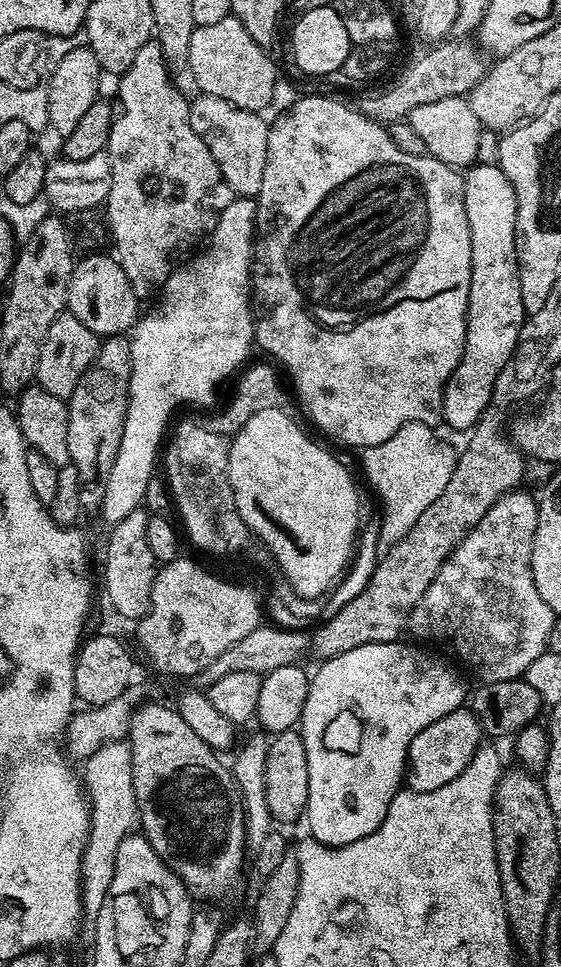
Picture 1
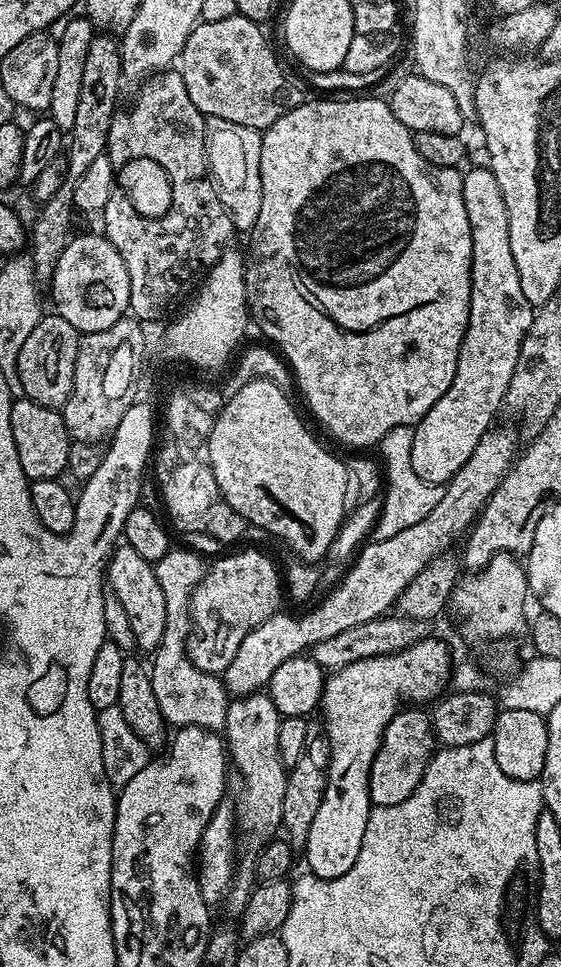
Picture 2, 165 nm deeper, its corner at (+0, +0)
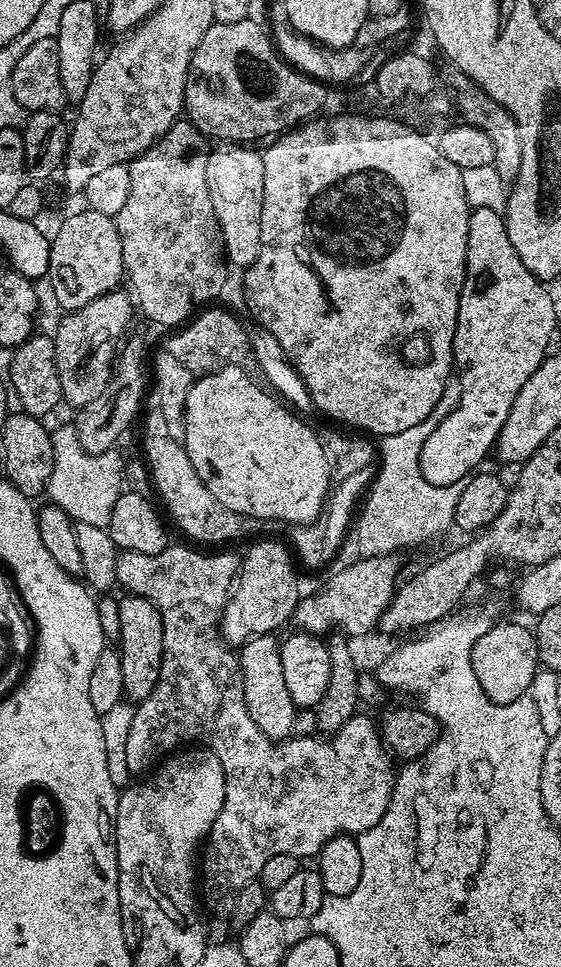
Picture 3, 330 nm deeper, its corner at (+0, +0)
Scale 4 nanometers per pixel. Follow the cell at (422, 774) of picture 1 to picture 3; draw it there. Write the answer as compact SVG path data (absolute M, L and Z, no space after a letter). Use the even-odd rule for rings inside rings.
M169 543L168 547L162 549L158 554L120 552L116 558L118 562L118 570L116 571L117 585L121 589L124 587L124 590L127 590L129 593L145 596L147 600L152 600L158 610L158 614L162 614L162 670L158 674L158 686L154 686L150 698L141 700L135 705L134 722L130 722L130 735L126 738L126 764L129 773L136 774L136 772L144 771L144 773L147 773L153 766L161 763L162 755L160 756L160 752L168 754L173 750L179 749L181 746L192 746L195 744L207 748L209 752L216 755L218 762L222 762L224 781L226 782L226 798L222 802L222 810L218 810L218 818L214 822L214 826L208 831L208 839L202 845L202 880L204 876L202 904L205 909L208 907L214 915L224 918L232 910L238 892L247 883L250 883L251 880L259 877L262 866L274 854L290 854L297 858L305 858L304 856L316 858L319 857L322 846L326 846L326 842L330 842L330 838L345 834L359 834L370 830L374 826L378 826L382 814L386 814L386 810L392 801L392 791L396 785L397 769L395 767L392 768L394 757L386 747L386 741L378 727L377 721L375 719L371 720L370 717L363 716L363 714L352 716L340 730L329 735L327 738L317 734L315 736L292 736L287 740L272 740L266 734L262 734L262 730L258 730L258 725L254 722L254 718L250 718L250 710L246 710L246 698L242 690L242 670L240 669L239 655L229 645L224 643L220 634L220 619L224 613L225 606L228 604L228 598L234 591L234 585L240 571L241 557L239 555L235 556L232 552L220 552L224 550L201 550L199 547L189 546L187 543L184 544Z

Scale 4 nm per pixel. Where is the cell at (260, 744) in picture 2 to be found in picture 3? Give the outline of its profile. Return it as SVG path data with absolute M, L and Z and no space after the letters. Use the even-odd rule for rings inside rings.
M275 635L255 636L239 645L238 655L242 670L242 690L246 698L246 710L258 725L258 730L272 740L287 740L292 736L294 714L298 711L290 689L286 687L286 677L282 674L281 641Z

